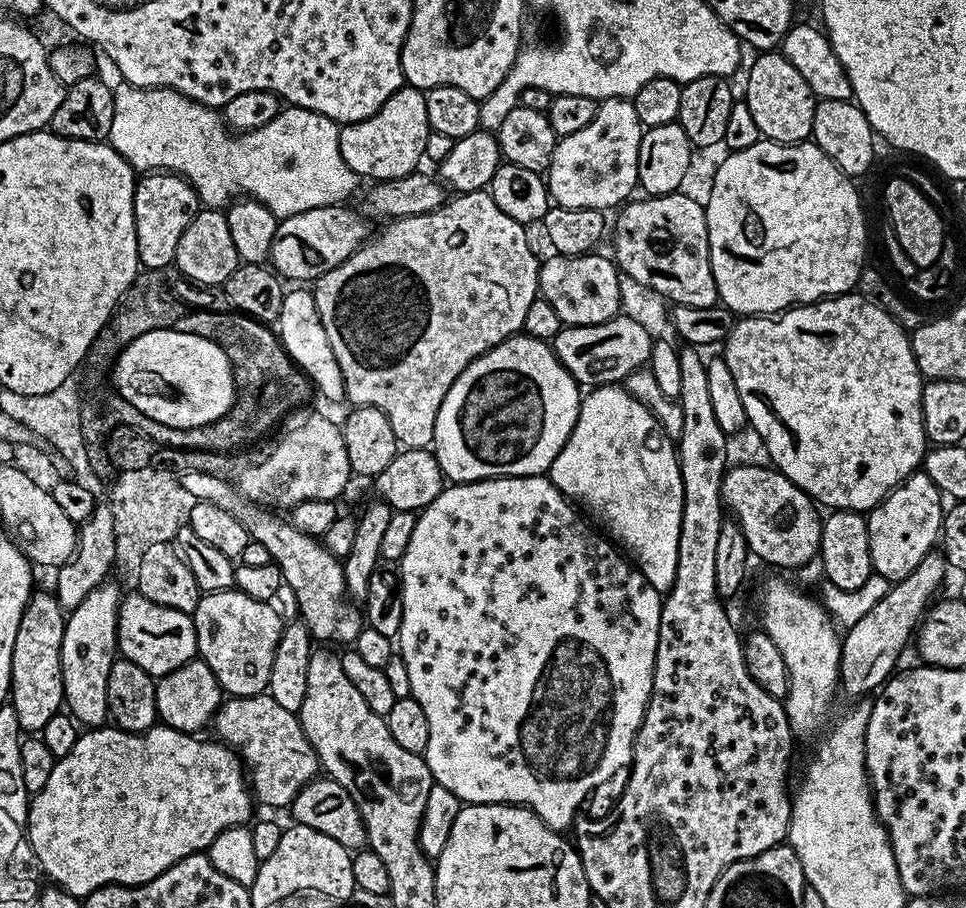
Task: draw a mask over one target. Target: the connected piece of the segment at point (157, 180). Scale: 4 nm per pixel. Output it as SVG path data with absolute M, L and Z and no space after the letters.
M157 170L137 179L134 190L134 226L138 234L138 258L145 269L171 269L175 265L178 242L201 208L200 199L188 181L174 172Z

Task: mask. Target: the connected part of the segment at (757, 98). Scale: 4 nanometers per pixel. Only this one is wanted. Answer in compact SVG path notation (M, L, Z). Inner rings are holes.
M764 50L760 56L748 68L748 81L744 84L742 99L750 106L750 114L757 124L761 137L773 140L775 144L803 144L811 137L814 126L814 110L818 103L817 97L813 96L810 86L806 86L806 78L790 66L790 62L776 50Z

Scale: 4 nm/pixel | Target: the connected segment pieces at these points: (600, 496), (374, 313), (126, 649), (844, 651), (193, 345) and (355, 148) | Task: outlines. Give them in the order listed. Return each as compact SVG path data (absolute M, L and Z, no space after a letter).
M620 384L591 389L581 399L574 430L546 475L562 495L577 505L585 504L604 523L603 531L621 549L627 552L628 548L627 555L638 565L646 582L650 582L656 592L667 594L678 570L678 538L682 530L684 491L680 457L676 454L673 437L672 440L668 437L667 430L642 401L640 396L631 396Z
M481 190L478 192L461 192L453 195L438 210L430 214L418 214L407 216L401 220L391 221L382 227L380 233L373 235L371 239L360 245L360 249L346 262L334 266L320 279L315 281L314 295L318 314L322 318L322 326L326 326L326 338L330 338L330 350L334 350L334 358L338 358L338 366L342 370L344 379L344 394L351 403L356 406L374 406L390 418L390 427L394 430L397 441L404 448L428 448L434 438L434 422L438 418L438 410L442 406L442 398L446 398L446 390L482 354L489 352L494 346L498 346L506 338L517 335L523 329L526 319L526 310L536 300L540 291L540 265L532 253L532 244L528 241L529 229L523 224L514 222L510 214L502 214L498 210L498 202L494 202L491 192Z
M132 590L129 596L127 593L120 601L116 643L123 659L142 666L142 670L146 670L153 678L178 670L178 666L190 662L197 655L196 631L191 615L166 606L158 606L138 590Z
M943 551L928 552L926 558L922 558L922 562L918 562L918 566L914 566L914 570L910 574L906 574L906 578L895 581L889 587L887 594L859 622L854 622L854 626L850 626L843 633L840 642L840 683L838 685L841 693L845 692L848 696L860 696L856 698L867 697L864 696L867 692L873 691L872 693L875 693L897 671L898 665L896 663L899 662L904 647L907 644L909 647L910 639L913 637L918 623L925 615L928 605L933 601L932 595L939 590L944 575L949 574L949 572L950 567L945 560Z
M176 328L150 330L147 338L139 336L123 345L120 355L114 361L111 376L116 383L116 394L130 402L135 409L154 418L154 422L175 428L197 428L213 424L215 420L221 420L236 403L236 376L232 373L232 364L224 351L214 342L198 338L198 334L180 333Z
M411 86L399 88L370 118L359 120L357 124L345 124L340 129L340 149L342 158L350 170L354 170L357 178L368 179L368 182L382 180L397 180L417 171L421 167L420 160L425 159L426 138L429 134L428 119L426 118L426 95L421 89Z

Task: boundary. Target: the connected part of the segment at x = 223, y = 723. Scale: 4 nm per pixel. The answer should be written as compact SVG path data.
M272 696L225 699L215 714L215 728L215 735L240 757L253 797L268 808L287 809L296 795L321 775L320 759L302 730L299 715L278 706Z

